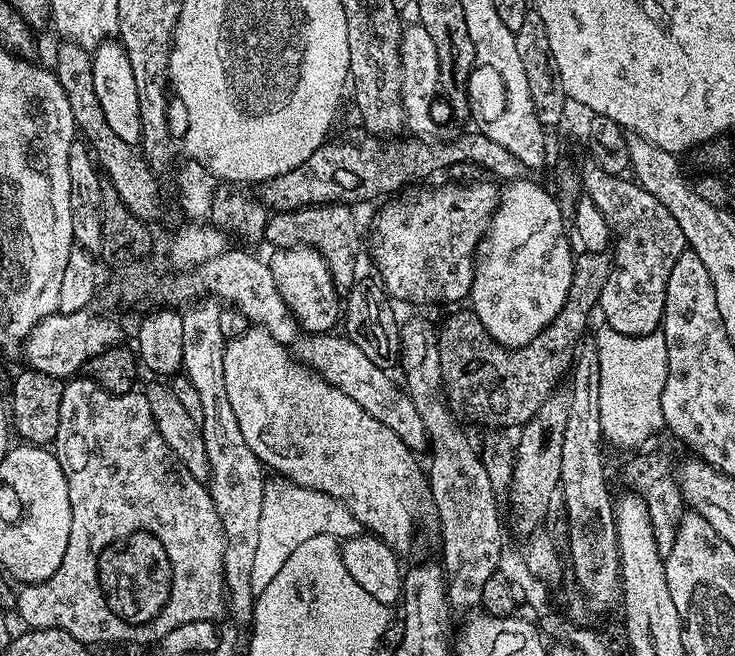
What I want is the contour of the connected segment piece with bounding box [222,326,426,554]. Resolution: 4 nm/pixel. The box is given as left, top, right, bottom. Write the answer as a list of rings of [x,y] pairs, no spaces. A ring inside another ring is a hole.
[[[248,326],[243,331],[245,332],[241,336],[236,336],[233,340],[231,337],[225,343],[222,370],[226,373],[226,398],[230,398],[230,406],[234,406],[234,418],[238,418],[238,426],[242,429],[242,438],[246,438],[246,446],[250,446],[250,450],[254,450],[260,463],[271,469],[273,473],[283,476],[286,480],[292,480],[298,486],[322,492],[325,497],[345,504],[350,514],[354,514],[354,518],[358,518],[360,525],[371,535],[379,536],[397,553],[404,554],[404,551],[411,546],[412,535],[416,532],[416,515],[420,512],[420,503],[423,500],[425,503],[426,500],[426,472],[423,467],[420,469],[420,464],[416,461],[419,460],[417,453],[408,448],[406,442],[402,442],[402,438],[398,438],[398,434],[390,430],[390,426],[378,422],[378,418],[370,418],[370,414],[366,414],[366,410],[362,410],[362,406],[358,406],[354,398],[350,398],[333,384],[317,376],[312,369],[305,368],[303,364],[293,359],[289,349],[278,343],[263,326]]]

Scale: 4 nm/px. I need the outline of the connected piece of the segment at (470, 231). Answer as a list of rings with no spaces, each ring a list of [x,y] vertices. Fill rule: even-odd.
[[[444,184],[413,196],[389,199],[392,201],[377,214],[372,224],[372,260],[376,263],[375,275],[393,301],[409,300],[416,304],[425,300],[432,304],[435,300],[445,300],[452,304],[448,306],[456,306],[471,297],[480,242],[485,239],[500,202],[501,189],[492,184]]]

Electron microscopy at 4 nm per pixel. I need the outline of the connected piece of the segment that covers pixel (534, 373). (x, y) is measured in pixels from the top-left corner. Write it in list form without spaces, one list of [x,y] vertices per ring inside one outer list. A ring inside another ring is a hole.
[[[581,251],[575,257],[572,266],[572,275],[577,281],[588,280],[588,284],[573,282],[564,303],[564,309],[556,315],[547,326],[523,348],[506,349],[482,326],[478,314],[471,307],[460,306],[444,320],[442,328],[442,370],[448,399],[457,409],[464,408],[465,417],[473,416],[480,424],[489,424],[496,428],[513,428],[519,430],[524,424],[535,418],[542,404],[549,399],[561,386],[560,379],[569,375],[576,359],[577,351],[585,339],[584,331],[588,328],[588,311],[595,309],[600,302],[602,286],[612,273],[612,256],[608,252]]]

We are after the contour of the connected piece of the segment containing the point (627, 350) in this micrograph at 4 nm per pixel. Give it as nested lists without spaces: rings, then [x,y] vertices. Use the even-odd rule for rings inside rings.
[[[608,325],[600,328],[594,343],[600,362],[602,435],[609,443],[632,448],[665,427],[661,400],[668,377],[669,341],[660,330],[650,335],[630,336],[620,334]]]

